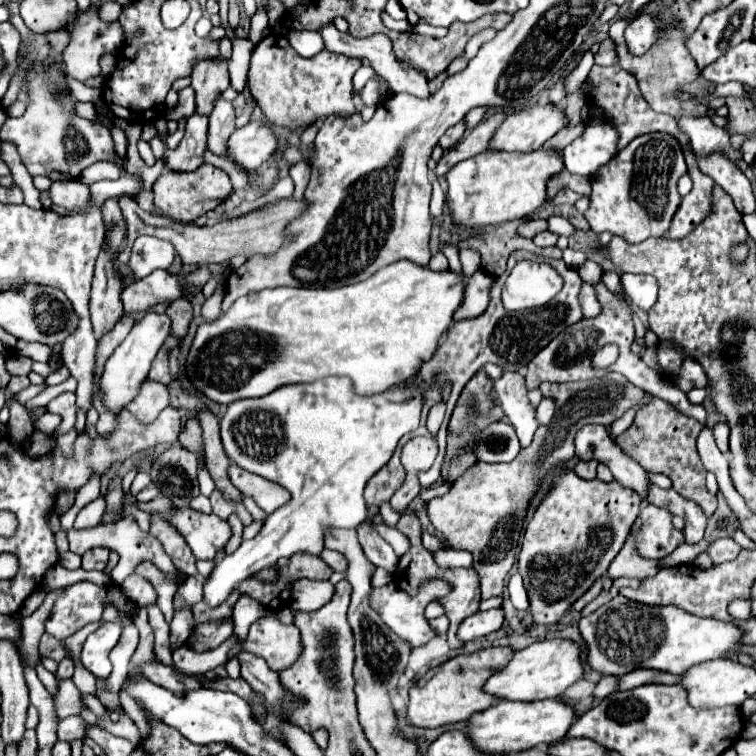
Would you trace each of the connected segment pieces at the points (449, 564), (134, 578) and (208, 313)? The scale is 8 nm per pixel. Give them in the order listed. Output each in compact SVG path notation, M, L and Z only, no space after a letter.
M441 550L435 552L435 562L443 568L471 568L473 566L473 554L463 550Z
M131 574L121 584L121 588L127 594L127 598L137 602L137 606L145 606L145 604L153 604L155 602L155 590L153 590L153 586L147 580L143 580L141 576L137 576L137 574Z
M219 286L217 292L215 292L211 298L207 298L205 304L203 304L201 314L203 314L203 318L205 318L207 322L219 318L219 314L221 314L221 300L223 300L223 286Z

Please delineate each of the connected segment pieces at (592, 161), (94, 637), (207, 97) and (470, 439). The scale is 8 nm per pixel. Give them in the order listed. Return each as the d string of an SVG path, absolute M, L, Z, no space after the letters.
M609 122L589 124L585 132L563 150L565 168L571 174L593 176L617 154L619 130Z
M105 622L97 632L87 636L83 650L81 650L81 664L95 678L109 678L113 670L109 652L117 644L119 634L121 634L119 622Z
M221 58L217 62L197 62L191 74L191 88L195 90L195 112L199 112L201 116L209 116L215 104L215 96L219 96L221 90L229 88L227 60Z
M479 370L469 382L467 386L463 388L459 400L457 400L457 406L453 410L453 416L451 416L451 422L449 422L449 434L447 434L447 456L445 456L445 462L443 462L443 472L441 476L449 482L455 482L455 478L459 478L467 468L471 468L477 460L473 456L473 446L475 446L475 440L477 440L477 432L481 428L485 428L487 424L491 422L497 422L501 416L503 416L503 410L501 406L497 404L497 400L493 398L493 386L491 386L491 378Z

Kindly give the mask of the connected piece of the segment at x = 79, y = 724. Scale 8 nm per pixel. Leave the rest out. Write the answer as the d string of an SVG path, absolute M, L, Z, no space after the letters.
M69 716L65 720L59 722L59 728L57 728L57 738L59 740L65 740L65 742L71 742L75 738L85 738L85 722L81 720L81 716Z

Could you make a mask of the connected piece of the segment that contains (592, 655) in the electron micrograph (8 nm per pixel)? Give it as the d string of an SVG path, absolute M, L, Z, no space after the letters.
M615 596L579 622L587 644L587 662L601 674L623 676L633 668L655 668L671 674L683 674L693 664L723 658L741 646L741 628L713 618L691 616L675 606L645 606L625 596Z

